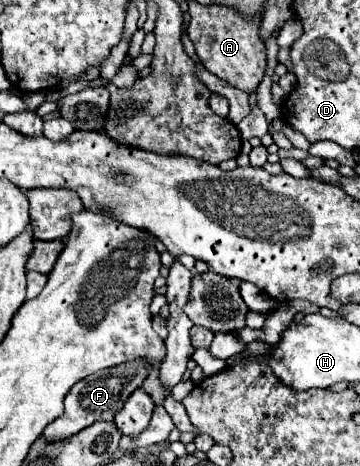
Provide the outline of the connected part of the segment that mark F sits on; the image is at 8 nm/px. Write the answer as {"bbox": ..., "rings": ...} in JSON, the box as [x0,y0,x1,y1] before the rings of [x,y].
{"bbox":[42,360,148,442],"rings":[[[142,360],[138,362],[132,362],[132,364],[122,364],[122,366],[114,366],[110,370],[102,370],[94,376],[88,376],[84,380],[80,380],[64,398],[64,414],[58,416],[58,420],[50,422],[46,426],[46,432],[42,432],[42,438],[54,442],[54,440],[64,440],[64,438],[70,438],[74,434],[78,434],[80,430],[88,428],[90,424],[94,422],[100,422],[100,420],[108,420],[112,422],[114,420],[114,414],[124,406],[126,398],[144,382],[148,370],[144,368]]]}

